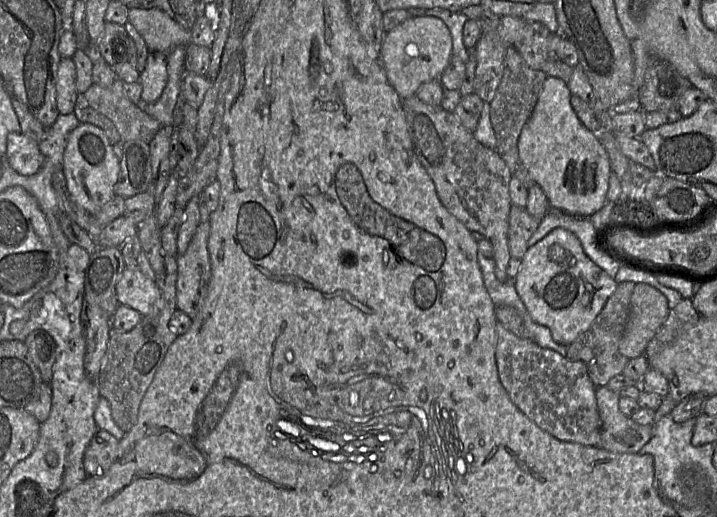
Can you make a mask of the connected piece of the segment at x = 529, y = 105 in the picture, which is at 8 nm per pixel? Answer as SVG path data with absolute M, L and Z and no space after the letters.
M514 46L506 49L504 61L504 74L495 97L490 103L490 119L497 139L496 150L507 164L511 174L517 177L529 189L530 186L536 183L520 160L518 139L523 126L529 120L537 104L548 75L543 70L530 68Z

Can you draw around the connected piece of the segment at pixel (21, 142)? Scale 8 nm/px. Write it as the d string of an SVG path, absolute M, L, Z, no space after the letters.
M22 132L7 136L6 158L11 168L23 176L36 174L44 162L38 142Z

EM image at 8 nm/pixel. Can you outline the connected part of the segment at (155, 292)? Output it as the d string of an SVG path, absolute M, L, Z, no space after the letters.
M125 268L117 283L116 294L120 305L131 307L142 316L152 315L158 309L160 290L154 280L146 277L138 268Z

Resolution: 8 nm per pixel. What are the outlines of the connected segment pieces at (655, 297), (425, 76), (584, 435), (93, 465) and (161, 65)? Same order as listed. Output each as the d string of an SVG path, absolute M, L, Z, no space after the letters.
M637 283L630 298L630 311L619 352L628 359L644 355L649 341L665 322L669 305L656 288Z
M411 16L385 33L380 62L388 81L403 98L415 95L422 83L438 79L452 56L452 37L445 22L434 16Z
M499 322L495 331L499 380L515 406L540 429L558 440L600 447L601 421L596 403L596 386L585 364L541 348L531 339L520 338Z
M99 429L84 453L87 476L103 475L115 462L119 453L119 440L106 430Z
M149 51L146 66L140 74L141 102L148 104L157 101L162 95L167 79L167 54Z

